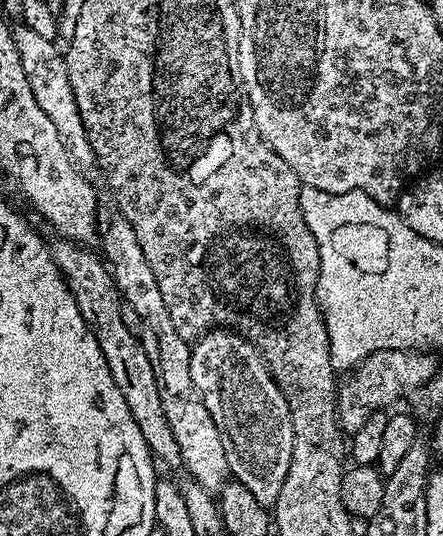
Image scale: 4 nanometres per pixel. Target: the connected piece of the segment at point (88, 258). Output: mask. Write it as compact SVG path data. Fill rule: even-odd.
M57 237L55 241L50 246L54 264L62 272L64 283L78 304L78 312L82 312L82 320L86 320L92 335L98 340L104 362L110 368L110 376L114 376L114 384L118 384L118 392L122 392L122 400L126 400L126 408L130 408L134 424L138 424L142 431L142 440L146 440L153 459L179 467L178 444L174 440L174 432L170 432L166 412L162 412L162 396L158 396L158 380L154 380L150 356L146 356L146 348L134 331L122 324L122 299L116 281L112 279L111 269L97 251L95 254L95 249L62 237Z

